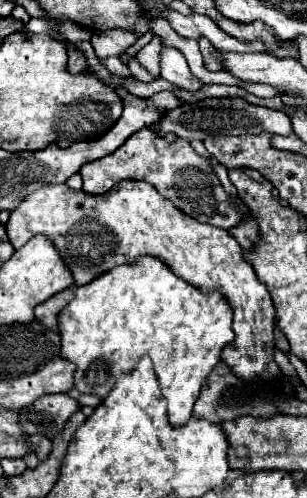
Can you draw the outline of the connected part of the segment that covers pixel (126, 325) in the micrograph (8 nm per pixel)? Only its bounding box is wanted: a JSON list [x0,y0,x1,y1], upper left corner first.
[59,256,231,424]

